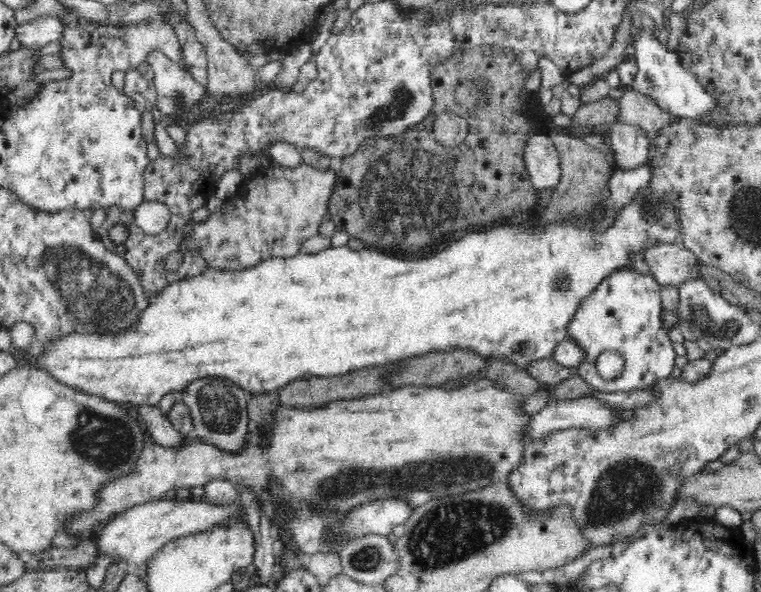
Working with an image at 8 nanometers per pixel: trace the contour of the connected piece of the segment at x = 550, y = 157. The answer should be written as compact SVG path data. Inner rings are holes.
M533 134L524 146L525 171L536 190L550 189L561 175L560 157L548 135Z

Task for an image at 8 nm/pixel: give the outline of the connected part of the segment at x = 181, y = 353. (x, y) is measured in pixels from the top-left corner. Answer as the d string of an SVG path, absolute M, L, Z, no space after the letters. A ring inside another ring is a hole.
M651 183L645 187L640 187L631 198L631 201L620 205L616 210L612 210L612 222L604 227L604 222L608 218L608 196L612 194L610 186L604 186L603 199L596 202L595 206L586 214L572 215L568 218L556 219L556 222L545 222L544 218L538 216L528 216L522 218L520 222L514 218L512 222L502 222L492 228L480 230L480 232L468 232L460 240L448 244L444 250L430 258L420 258L420 260L402 260L400 257L386 256L380 250L362 248L362 250L352 250L345 246L330 246L317 252L316 254L298 253L291 257L272 257L266 261L259 262L258 265L240 270L240 272L220 272L208 268L198 276L184 278L183 281L176 282L168 286L164 293L158 297L151 297L151 305L143 311L143 317L136 324L138 328L122 334L122 338L116 336L78 336L72 334L70 337L55 341L48 349L44 349L38 357L30 357L26 351L18 352L18 358L21 364L30 364L50 371L58 381L66 383L81 391L98 394L102 398L121 404L140 404L158 405L162 396L168 392L178 392L186 386L191 380L202 378L203 376L220 376L227 378L242 387L250 394L260 394L268 391L276 392L288 381L300 378L323 378L335 377L355 371L361 368L388 366L390 364L406 361L410 357L419 357L430 353L448 353L450 350L471 350L486 362L492 358L508 361L516 368L526 371L530 370L537 361L552 359L556 352L556 346L563 340L568 339L571 334L571 322L575 317L579 306L592 292L604 282L604 280L614 274L616 270L632 269L634 262L632 256L644 254L652 246L681 244L683 229L679 210L672 202L655 202L651 198L655 192ZM652 201L653 210L647 210Z

